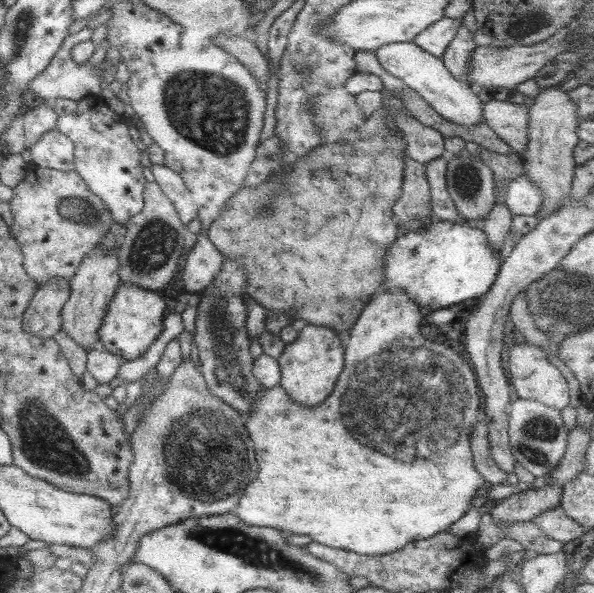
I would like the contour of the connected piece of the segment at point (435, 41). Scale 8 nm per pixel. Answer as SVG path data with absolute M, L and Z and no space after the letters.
M444 16L416 36L412 43L418 45L422 51L426 51L429 55L441 59L444 51L458 33L462 22L462 18L453 19Z

